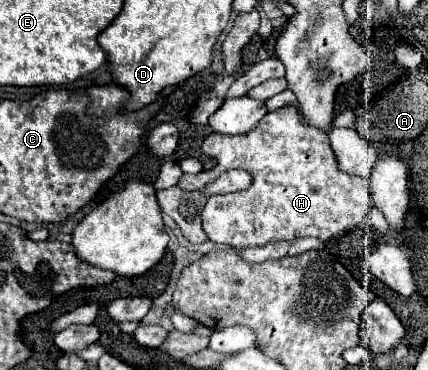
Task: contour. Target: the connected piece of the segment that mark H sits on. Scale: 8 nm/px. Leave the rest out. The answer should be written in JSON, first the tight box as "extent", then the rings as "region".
{"extent":[179,105,371,249],"region":[[[285,105],[277,111],[269,111],[257,123],[257,127],[253,127],[253,131],[247,131],[243,135],[211,133],[203,141],[201,149],[205,155],[217,159],[217,165],[199,175],[183,175],[179,181],[181,189],[185,191],[203,189],[209,181],[217,179],[221,173],[229,169],[245,169],[253,175],[253,185],[249,189],[227,193],[227,195],[213,195],[207,199],[207,205],[201,213],[203,231],[207,233],[209,241],[215,241],[219,245],[245,249],[245,247],[259,247],[275,241],[291,241],[301,237],[319,237],[327,241],[357,228],[365,219],[371,205],[371,193],[365,181],[351,179],[351,175],[343,175],[343,171],[337,169],[337,159],[329,147],[329,137],[325,133],[319,133],[313,127],[307,127],[299,119],[299,113],[293,105]]]}

